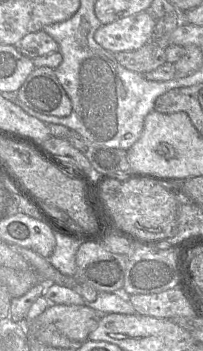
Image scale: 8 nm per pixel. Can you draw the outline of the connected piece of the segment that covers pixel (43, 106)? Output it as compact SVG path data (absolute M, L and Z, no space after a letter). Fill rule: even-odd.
M50 67L35 68L18 90L17 97L42 115L67 117L72 111L71 100Z

